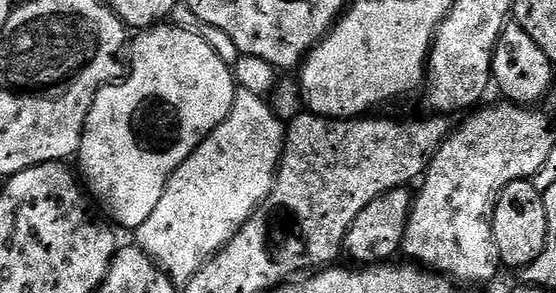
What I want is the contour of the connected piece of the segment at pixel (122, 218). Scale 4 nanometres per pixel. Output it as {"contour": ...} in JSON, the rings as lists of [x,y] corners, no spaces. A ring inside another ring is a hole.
{"contour":[[[157,25],[141,30],[139,34],[137,34],[140,36],[138,36],[137,39],[135,36],[135,38],[131,40],[130,55],[132,51],[132,63],[130,59],[130,66],[127,68],[126,74],[119,81],[109,83],[107,87],[102,88],[94,97],[94,105],[86,117],[86,125],[84,126],[82,141],[80,142],[78,152],[80,167],[78,166],[78,171],[82,176],[82,183],[86,188],[87,194],[91,196],[95,202],[97,199],[97,201],[104,206],[105,212],[103,211],[103,214],[107,216],[117,228],[138,228],[142,225],[142,221],[146,221],[146,217],[150,217],[150,213],[154,213],[154,209],[158,206],[158,201],[162,201],[162,193],[166,189],[170,177],[178,169],[178,165],[182,165],[182,161],[186,161],[192,156],[196,146],[198,146],[215,127],[222,125],[222,121],[226,121],[226,117],[230,113],[230,109],[234,103],[234,97],[238,90],[233,68],[222,63],[221,58],[218,57],[214,49],[211,48],[211,45],[204,39],[203,34],[197,33],[197,35],[195,35],[196,33],[195,30],[187,27],[177,27],[175,25]]]}

